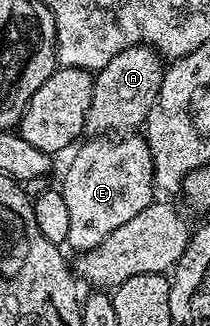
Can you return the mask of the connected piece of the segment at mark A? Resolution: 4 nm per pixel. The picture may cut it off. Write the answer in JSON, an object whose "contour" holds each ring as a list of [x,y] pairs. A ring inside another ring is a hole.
{"contour":[[[130,45],[125,51],[113,55],[104,69],[94,74],[93,99],[89,99],[89,115],[85,115],[86,132],[91,135],[127,135],[138,127],[146,126],[147,116],[159,94],[165,72],[164,58],[149,45]]]}

